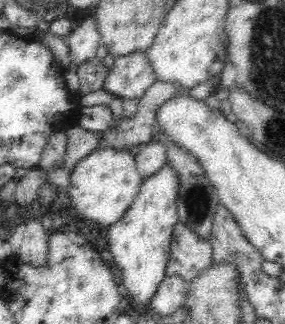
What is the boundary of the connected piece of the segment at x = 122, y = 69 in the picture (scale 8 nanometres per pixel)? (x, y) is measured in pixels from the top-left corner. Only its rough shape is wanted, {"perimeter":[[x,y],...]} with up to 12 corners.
{"perimeter":[[147,50],[115,57],[104,91],[141,99],[157,82]]}

